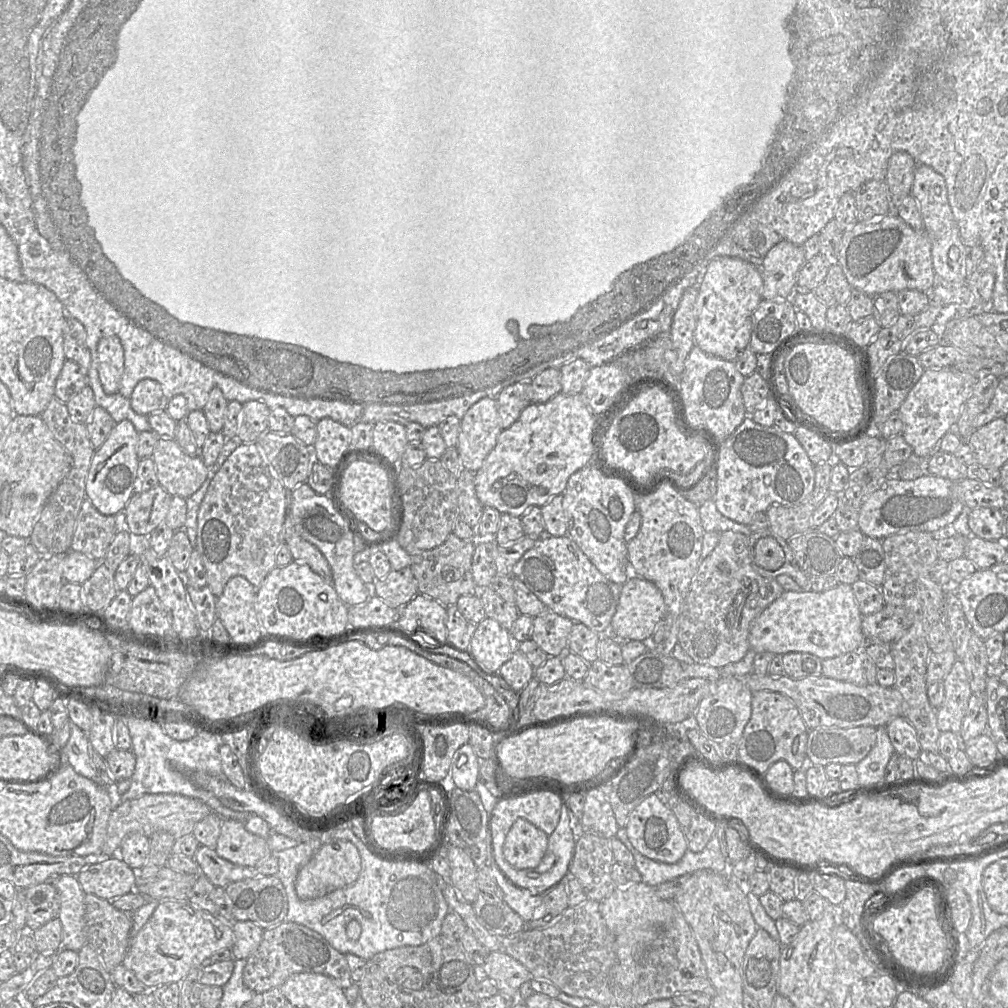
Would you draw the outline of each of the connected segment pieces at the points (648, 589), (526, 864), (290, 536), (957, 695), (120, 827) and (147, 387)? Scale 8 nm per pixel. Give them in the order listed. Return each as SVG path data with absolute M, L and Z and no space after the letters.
M636 577L621 586L615 614L611 620L610 633L618 640L644 641L655 632L665 617L665 603L660 590L652 582Z
M517 819L503 844L503 854L516 869L537 867L548 847L548 835L526 819Z
M289 506L283 529L283 543L288 546L294 561L308 565L323 579L331 581L332 571L324 555L316 546L301 538L291 529Z
M957 660L943 680L945 698L937 710L937 726L941 732L959 734L972 695L963 663Z
M146 794L133 800L121 801L110 815L103 855L118 856L123 839L130 833L138 832L150 837L156 832L168 832L176 839L192 834L196 824L212 812L201 800L175 794Z
M148 378L137 383L129 399L132 409L145 416L165 411L169 402L161 385L157 381Z

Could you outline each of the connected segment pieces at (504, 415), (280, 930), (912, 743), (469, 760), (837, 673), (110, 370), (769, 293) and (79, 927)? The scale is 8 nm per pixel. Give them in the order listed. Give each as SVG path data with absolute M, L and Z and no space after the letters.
M521 381L504 389L497 398L502 429L511 426L521 412L531 404L531 382Z
M284 921L263 931L259 946L246 959L243 982L255 993L261 993L279 988L291 975L303 972L318 973L333 978L344 990L353 983L345 955L334 949L317 932L303 925Z
M904 716L893 718L885 726L895 753L912 760L919 759L922 748L917 732L910 721Z
M469 743L455 752L451 762L451 778L458 788L465 791L475 790L480 780L479 761Z
M861 651L823 659L822 675L857 686L867 686L869 684L862 667Z
M104 336L97 345L98 376L107 394L118 393L124 371L124 352L117 336Z
M781 239L766 254L761 265L764 300L792 300L797 277L806 263L802 246Z
M73 875L56 876L50 882L59 896L58 918L62 924L62 948L79 951L87 943L86 893Z

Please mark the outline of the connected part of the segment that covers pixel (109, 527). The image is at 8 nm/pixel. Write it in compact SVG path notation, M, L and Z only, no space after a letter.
M86 497L77 516L70 550L103 561L118 531L116 515L101 514Z

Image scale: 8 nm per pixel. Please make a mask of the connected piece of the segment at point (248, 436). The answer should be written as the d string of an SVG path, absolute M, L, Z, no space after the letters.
M260 401L242 403L238 414L236 439L240 443L255 443L269 428L270 408Z

